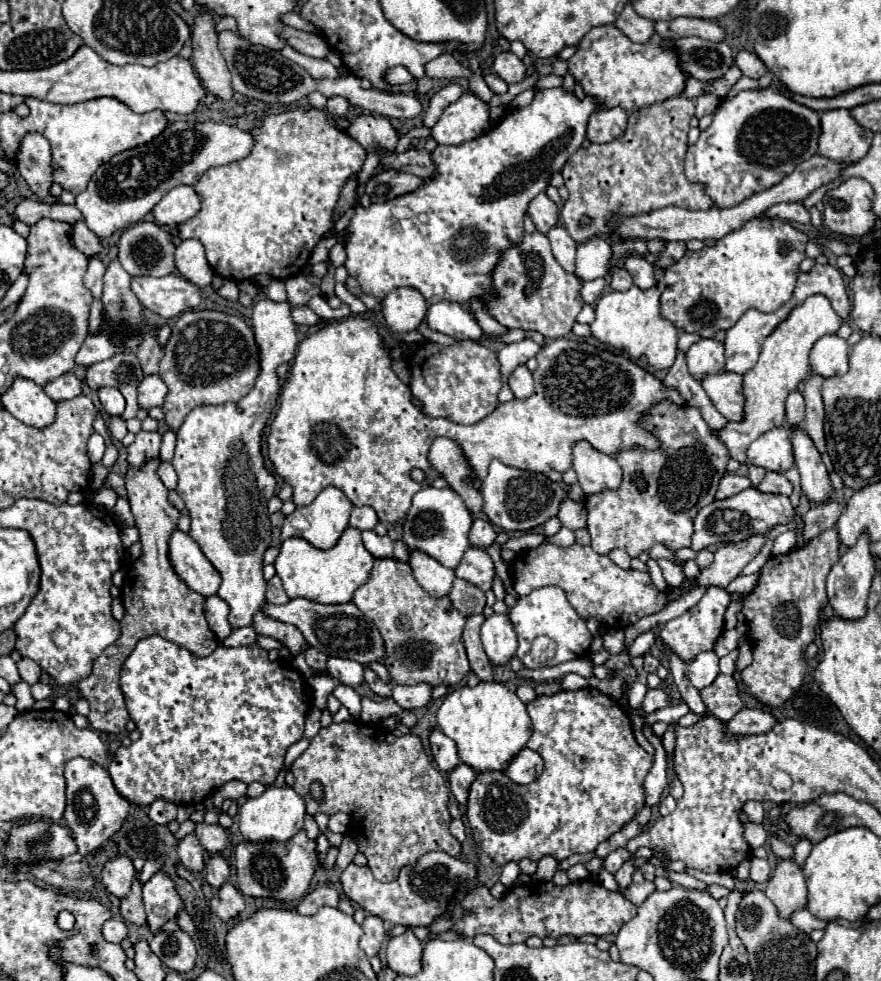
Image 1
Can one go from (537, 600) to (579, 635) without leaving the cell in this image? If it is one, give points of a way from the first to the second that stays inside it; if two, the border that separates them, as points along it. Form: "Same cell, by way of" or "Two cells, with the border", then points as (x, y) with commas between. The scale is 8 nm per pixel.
Same cell, by way of (547, 604), (553, 623)

